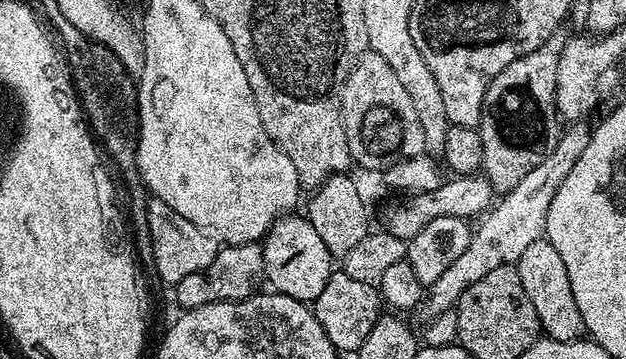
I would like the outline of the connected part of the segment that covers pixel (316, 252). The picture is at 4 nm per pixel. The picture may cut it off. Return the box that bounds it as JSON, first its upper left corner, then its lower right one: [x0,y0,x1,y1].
[261,212,332,304]

